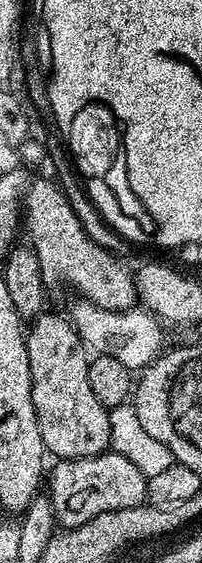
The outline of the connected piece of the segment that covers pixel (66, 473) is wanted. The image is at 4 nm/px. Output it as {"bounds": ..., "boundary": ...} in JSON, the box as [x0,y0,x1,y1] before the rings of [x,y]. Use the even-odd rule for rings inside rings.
{"bounds":[48,452,148,527],"boundary":[[[107,452],[94,458],[67,458],[53,464],[54,471],[48,474],[48,497],[54,509],[54,521],[59,527],[84,525],[101,513],[132,508],[147,501],[148,480],[132,460],[119,454]]]}

